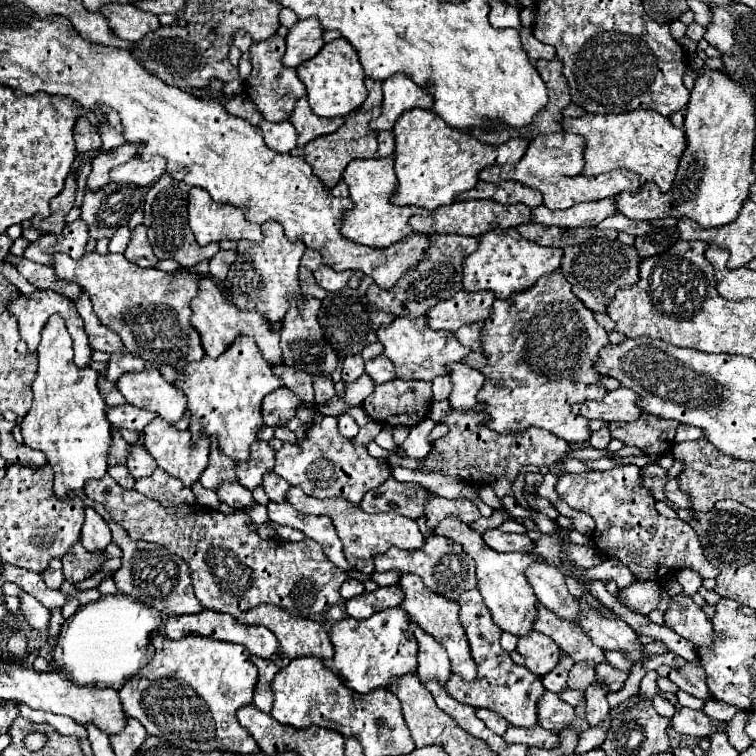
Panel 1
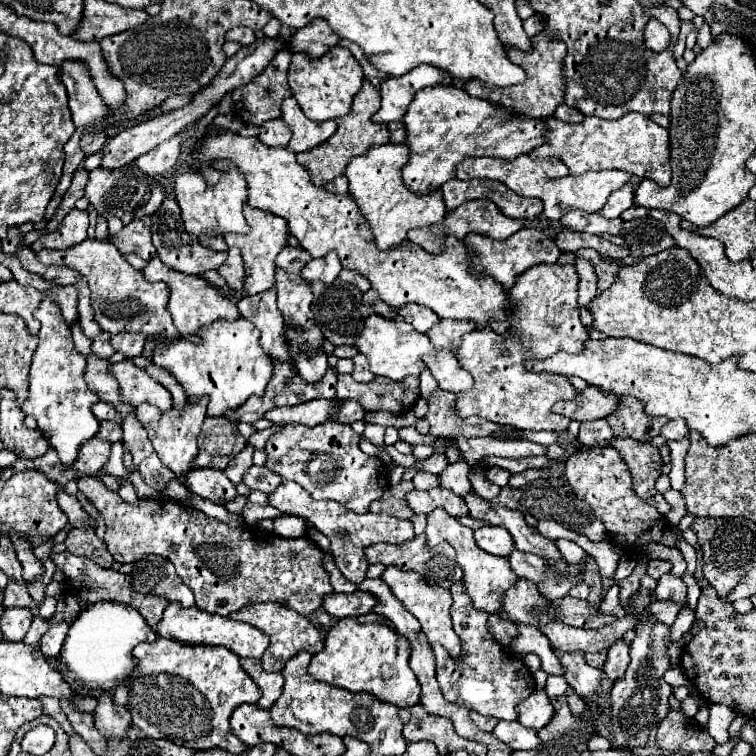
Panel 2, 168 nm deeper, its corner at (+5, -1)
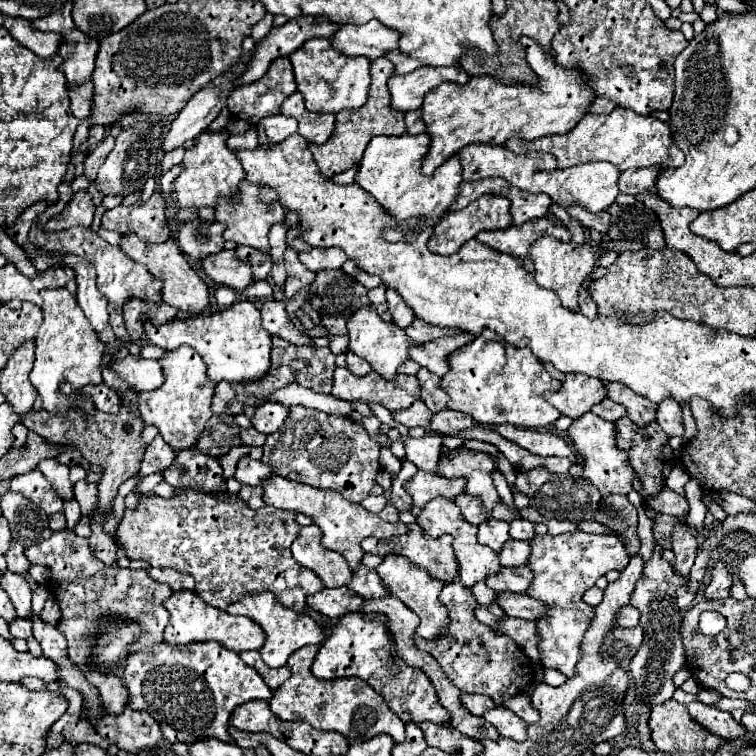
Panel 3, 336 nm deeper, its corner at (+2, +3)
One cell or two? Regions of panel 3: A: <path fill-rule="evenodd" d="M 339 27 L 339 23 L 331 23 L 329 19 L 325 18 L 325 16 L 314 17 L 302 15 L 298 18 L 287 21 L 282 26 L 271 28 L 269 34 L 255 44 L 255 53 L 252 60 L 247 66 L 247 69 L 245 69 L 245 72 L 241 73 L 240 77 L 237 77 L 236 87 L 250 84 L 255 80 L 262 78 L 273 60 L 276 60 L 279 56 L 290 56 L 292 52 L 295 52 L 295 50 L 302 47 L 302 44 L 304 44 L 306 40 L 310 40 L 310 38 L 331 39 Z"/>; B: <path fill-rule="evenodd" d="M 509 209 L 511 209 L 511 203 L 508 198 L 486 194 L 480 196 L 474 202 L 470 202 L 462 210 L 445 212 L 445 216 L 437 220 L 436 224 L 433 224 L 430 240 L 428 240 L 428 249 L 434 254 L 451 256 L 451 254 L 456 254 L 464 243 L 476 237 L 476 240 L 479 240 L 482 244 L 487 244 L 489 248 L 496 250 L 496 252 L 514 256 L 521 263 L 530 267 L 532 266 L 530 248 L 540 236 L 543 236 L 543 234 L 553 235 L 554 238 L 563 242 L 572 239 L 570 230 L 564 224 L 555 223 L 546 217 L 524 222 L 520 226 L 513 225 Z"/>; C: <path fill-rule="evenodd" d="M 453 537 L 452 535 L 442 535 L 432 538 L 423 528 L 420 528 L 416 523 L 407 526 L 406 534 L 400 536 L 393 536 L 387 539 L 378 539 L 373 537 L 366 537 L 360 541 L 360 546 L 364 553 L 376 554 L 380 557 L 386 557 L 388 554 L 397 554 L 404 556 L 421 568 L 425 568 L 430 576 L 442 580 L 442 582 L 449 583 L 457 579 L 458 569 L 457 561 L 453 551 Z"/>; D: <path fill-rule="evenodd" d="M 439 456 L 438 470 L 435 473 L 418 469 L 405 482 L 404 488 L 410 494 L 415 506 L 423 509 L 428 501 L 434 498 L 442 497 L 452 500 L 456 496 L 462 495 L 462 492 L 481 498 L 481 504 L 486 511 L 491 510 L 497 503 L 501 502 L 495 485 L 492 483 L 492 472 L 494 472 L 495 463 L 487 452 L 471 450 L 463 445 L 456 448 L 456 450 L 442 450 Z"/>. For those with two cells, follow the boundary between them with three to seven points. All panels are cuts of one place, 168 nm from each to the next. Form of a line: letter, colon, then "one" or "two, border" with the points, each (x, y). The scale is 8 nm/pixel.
A: one
B: two, border (512, 225), (510, 224), (500, 229), (482, 230), (474, 236)
C: one
D: two, border (435, 473), (446, 477), (461, 476), (466, 481), (465, 491)

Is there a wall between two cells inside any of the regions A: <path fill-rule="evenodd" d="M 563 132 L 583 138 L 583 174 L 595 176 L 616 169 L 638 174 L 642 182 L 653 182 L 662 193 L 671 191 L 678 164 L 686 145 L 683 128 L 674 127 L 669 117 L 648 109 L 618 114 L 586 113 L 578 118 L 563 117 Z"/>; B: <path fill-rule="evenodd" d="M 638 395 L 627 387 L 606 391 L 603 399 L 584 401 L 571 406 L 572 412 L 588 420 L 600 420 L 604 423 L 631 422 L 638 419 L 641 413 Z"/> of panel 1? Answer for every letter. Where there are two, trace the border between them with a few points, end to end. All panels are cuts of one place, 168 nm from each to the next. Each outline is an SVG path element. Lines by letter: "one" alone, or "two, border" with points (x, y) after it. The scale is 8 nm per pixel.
A: one
B: one

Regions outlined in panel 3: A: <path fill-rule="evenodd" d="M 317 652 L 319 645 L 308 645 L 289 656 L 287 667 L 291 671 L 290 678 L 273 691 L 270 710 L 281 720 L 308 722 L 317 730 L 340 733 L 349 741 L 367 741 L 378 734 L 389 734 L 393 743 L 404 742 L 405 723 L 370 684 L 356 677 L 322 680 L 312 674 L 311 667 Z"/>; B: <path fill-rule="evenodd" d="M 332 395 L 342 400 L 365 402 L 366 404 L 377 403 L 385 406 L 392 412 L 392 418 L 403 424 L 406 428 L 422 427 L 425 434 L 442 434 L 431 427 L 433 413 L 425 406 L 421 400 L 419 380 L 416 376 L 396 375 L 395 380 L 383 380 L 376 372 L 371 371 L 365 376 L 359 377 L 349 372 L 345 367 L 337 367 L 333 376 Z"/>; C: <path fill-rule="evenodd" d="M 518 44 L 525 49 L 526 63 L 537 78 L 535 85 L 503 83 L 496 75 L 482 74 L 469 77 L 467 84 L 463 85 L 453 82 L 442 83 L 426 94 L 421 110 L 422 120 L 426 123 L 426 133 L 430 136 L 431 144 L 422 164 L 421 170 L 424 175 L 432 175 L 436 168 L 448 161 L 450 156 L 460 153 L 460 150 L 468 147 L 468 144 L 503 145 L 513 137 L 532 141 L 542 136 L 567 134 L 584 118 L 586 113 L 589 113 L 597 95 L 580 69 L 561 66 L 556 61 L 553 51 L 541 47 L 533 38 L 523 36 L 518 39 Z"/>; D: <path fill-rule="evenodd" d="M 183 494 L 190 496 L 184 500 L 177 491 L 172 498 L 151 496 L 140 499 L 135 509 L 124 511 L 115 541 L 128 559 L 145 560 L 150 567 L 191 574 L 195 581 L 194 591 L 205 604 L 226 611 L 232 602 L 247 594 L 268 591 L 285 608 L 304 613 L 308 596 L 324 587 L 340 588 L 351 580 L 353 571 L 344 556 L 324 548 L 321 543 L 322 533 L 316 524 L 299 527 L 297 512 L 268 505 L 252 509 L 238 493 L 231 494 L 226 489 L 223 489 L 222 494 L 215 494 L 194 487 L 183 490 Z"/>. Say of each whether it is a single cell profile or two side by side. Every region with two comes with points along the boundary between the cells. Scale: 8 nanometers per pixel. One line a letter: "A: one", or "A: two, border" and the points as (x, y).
A: one
B: two, border (420, 399), (416, 399), (408, 407), (392, 412)
C: one
D: two, border (298, 526), (298, 531), (290, 546), (291, 555), (301, 565), (311, 569), (325, 586)

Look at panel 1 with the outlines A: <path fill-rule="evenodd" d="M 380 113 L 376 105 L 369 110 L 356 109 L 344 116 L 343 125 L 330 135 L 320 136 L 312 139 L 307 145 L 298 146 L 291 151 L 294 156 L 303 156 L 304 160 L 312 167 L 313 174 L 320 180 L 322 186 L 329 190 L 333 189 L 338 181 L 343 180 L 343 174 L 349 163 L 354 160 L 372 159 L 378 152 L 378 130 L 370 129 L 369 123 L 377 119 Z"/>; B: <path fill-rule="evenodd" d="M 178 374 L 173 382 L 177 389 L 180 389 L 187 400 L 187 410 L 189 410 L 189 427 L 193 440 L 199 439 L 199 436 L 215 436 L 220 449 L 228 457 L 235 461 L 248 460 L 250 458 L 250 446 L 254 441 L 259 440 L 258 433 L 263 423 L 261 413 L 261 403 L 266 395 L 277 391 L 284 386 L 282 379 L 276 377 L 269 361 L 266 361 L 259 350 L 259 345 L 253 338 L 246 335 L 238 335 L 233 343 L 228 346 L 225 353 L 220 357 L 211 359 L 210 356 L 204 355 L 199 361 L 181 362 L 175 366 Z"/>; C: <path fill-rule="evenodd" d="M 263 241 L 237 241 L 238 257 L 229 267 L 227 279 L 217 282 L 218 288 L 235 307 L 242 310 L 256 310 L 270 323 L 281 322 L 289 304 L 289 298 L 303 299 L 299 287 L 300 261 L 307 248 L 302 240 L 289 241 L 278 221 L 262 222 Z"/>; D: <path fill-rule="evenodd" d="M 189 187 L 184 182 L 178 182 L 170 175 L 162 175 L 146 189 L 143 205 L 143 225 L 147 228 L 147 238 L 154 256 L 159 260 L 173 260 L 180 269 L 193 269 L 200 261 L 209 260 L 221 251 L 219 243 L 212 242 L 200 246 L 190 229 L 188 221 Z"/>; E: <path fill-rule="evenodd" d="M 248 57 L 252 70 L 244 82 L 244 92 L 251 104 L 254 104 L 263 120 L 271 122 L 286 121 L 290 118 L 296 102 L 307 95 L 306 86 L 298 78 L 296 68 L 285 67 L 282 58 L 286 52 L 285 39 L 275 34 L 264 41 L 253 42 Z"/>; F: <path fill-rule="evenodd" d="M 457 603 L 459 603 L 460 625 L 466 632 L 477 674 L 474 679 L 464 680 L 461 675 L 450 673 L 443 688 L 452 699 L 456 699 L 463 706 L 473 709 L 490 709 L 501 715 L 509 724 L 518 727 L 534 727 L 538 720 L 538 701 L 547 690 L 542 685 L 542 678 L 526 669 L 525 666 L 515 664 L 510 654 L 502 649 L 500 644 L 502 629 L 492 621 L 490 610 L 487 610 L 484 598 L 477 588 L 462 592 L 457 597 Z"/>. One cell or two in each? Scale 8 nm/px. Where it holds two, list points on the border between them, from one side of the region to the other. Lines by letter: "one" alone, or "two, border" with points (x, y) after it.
A: one
B: one
C: one
D: one
E: one
F: one

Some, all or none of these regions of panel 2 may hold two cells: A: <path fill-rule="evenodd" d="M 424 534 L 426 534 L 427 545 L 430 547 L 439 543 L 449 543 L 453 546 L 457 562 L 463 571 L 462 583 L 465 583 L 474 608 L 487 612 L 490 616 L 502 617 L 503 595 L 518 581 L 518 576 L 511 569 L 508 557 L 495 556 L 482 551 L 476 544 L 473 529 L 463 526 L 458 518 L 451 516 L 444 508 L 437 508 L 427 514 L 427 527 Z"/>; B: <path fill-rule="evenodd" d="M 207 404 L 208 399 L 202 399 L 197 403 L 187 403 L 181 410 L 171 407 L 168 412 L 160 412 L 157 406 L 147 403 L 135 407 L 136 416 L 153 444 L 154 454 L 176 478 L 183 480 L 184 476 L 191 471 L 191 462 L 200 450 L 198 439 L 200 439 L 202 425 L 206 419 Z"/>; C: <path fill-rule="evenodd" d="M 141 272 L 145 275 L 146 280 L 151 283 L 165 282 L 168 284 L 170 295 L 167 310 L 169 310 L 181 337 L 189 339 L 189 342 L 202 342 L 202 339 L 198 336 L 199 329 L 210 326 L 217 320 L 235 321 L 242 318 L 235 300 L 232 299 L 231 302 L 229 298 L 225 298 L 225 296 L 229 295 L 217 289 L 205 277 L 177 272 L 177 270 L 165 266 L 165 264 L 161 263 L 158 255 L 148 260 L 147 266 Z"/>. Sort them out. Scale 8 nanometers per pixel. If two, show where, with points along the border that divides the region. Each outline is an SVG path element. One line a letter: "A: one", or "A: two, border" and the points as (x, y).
A: one
B: one
C: one

